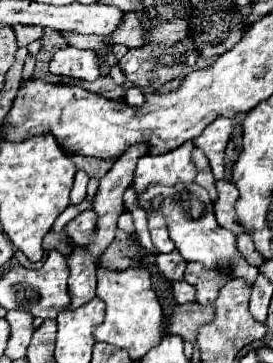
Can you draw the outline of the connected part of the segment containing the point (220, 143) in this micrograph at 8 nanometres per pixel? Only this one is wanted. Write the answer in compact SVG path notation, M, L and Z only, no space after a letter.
M221 117L221 119L215 119L209 127L205 127L205 131L197 139L193 139L193 143L199 149L203 149L203 153L207 155L215 179L223 179L223 173L225 173L223 157L225 157L225 145L229 141L231 131L233 131L231 119Z

